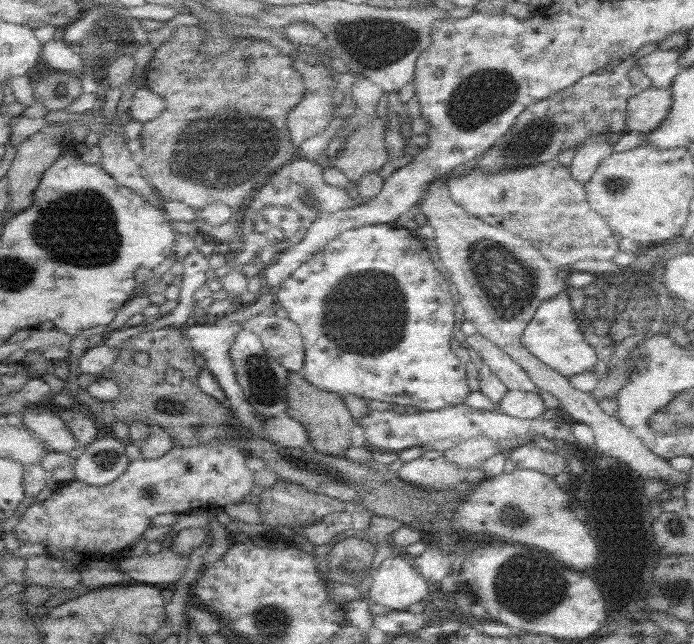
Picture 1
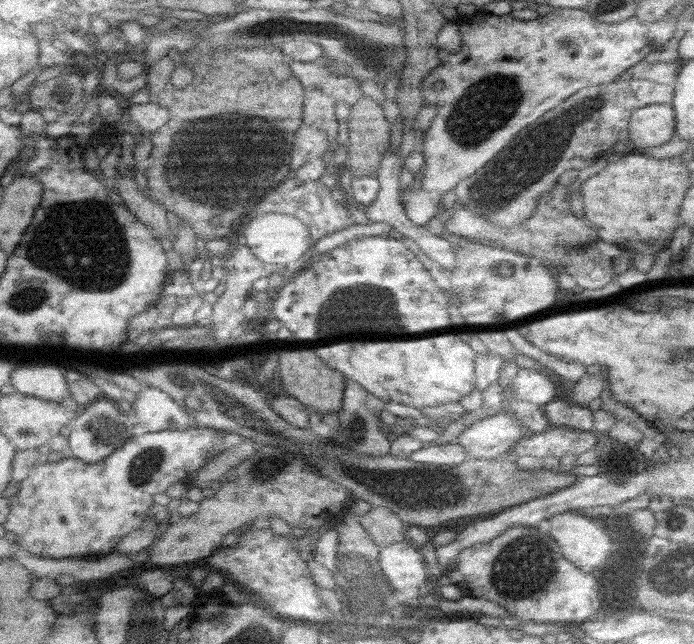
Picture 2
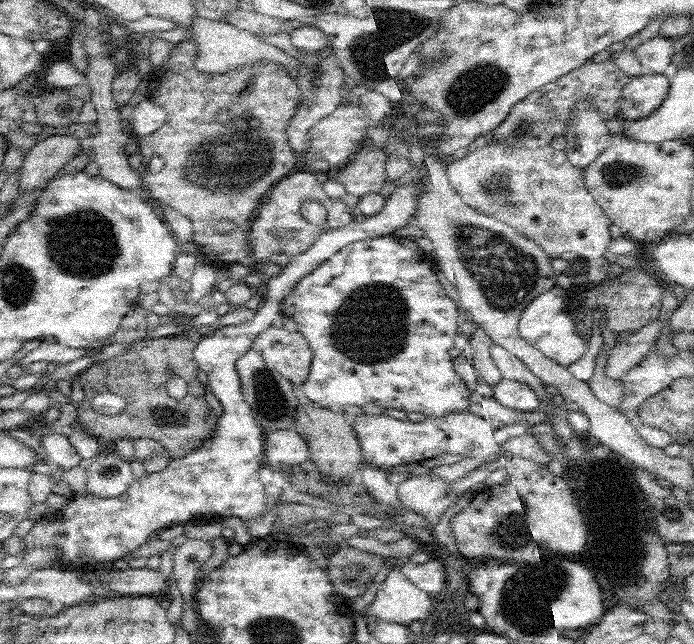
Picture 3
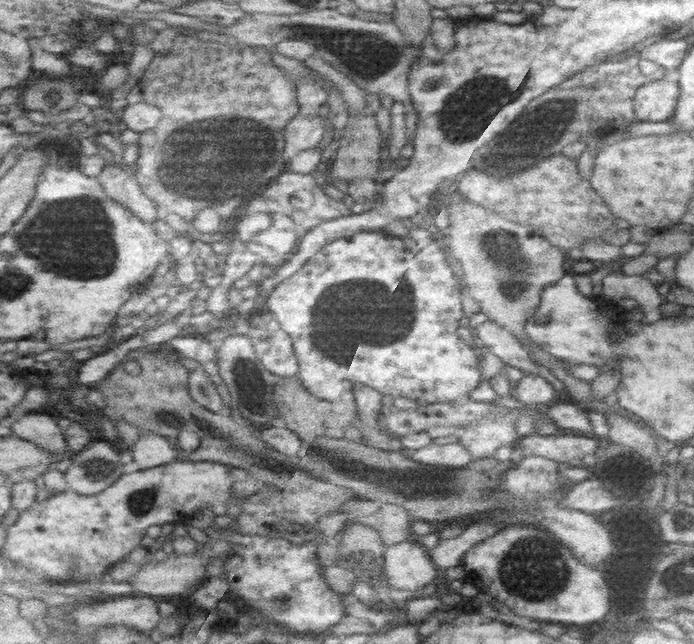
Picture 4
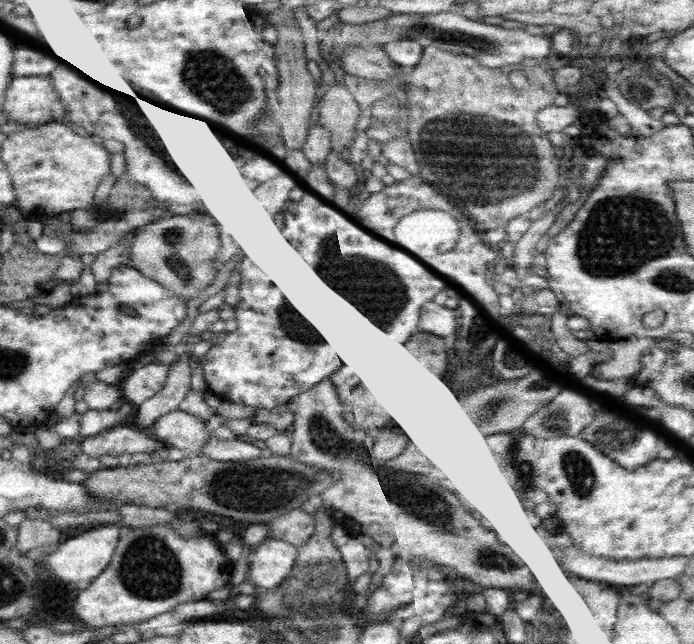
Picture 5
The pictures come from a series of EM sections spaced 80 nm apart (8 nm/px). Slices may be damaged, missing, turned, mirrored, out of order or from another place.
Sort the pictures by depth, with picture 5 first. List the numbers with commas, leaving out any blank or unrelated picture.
5, 2, 4, 1, 3

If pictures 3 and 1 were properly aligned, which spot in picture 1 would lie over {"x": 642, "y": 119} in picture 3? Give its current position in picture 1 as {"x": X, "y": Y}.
{"x": 646, "y": 130}

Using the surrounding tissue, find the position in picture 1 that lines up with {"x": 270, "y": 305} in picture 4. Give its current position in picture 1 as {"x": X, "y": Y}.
{"x": 277, "y": 294}

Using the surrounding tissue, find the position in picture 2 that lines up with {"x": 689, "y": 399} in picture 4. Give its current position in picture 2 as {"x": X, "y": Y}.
{"x": 681, "y": 394}

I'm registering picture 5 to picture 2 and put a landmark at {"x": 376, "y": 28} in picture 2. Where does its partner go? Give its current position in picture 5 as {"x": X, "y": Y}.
{"x": 332, "y": 25}

